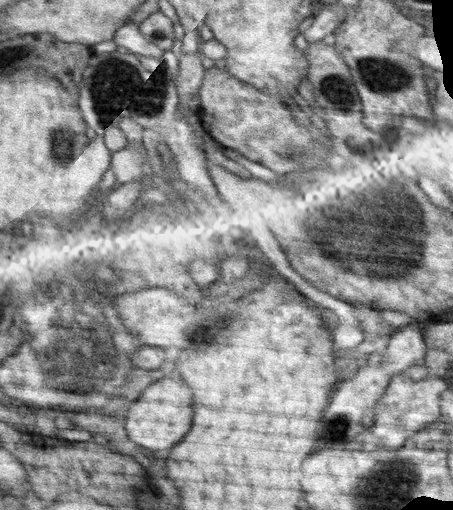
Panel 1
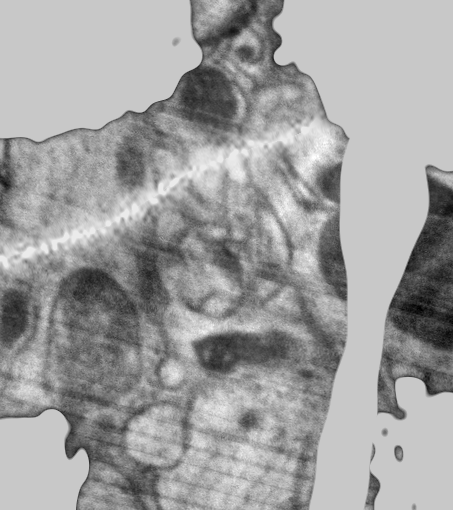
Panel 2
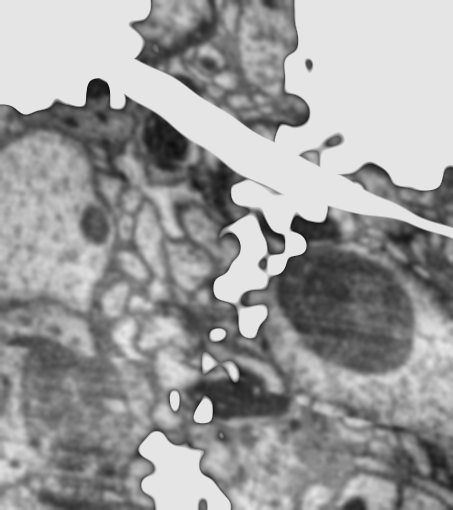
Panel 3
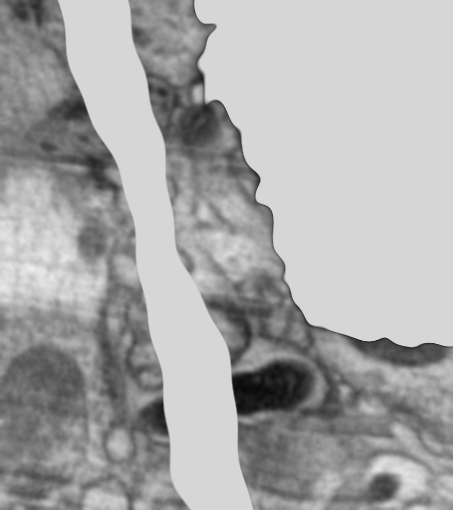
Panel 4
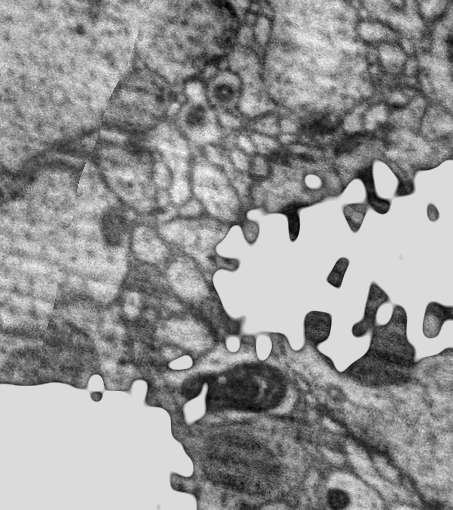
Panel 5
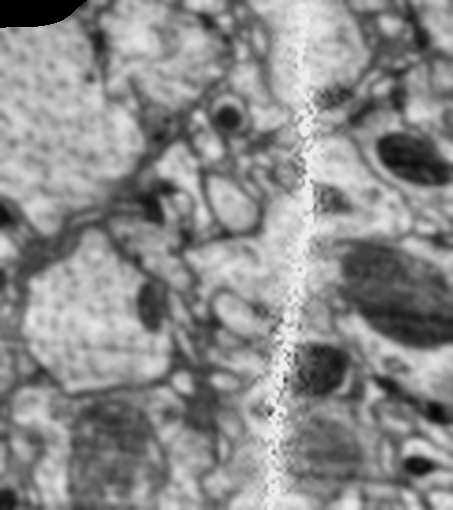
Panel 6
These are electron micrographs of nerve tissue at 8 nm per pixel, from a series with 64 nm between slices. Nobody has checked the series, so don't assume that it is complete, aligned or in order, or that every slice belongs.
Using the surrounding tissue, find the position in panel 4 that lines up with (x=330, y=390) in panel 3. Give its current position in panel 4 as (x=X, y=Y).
(x=376, y=381)

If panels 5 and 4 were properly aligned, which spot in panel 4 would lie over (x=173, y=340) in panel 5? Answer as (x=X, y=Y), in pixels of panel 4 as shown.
(x=147, y=364)

